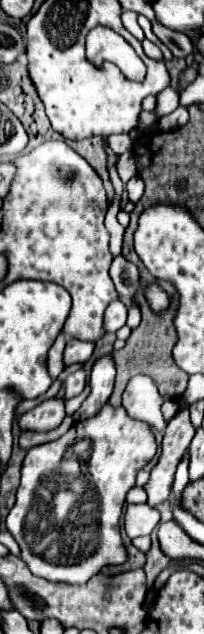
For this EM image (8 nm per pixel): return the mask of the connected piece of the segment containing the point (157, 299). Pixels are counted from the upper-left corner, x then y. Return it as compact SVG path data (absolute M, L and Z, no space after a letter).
M152 285L148 291L146 291L146 297L150 301L150 307L152 311L164 311L168 307L168 295L158 287L158 285Z

